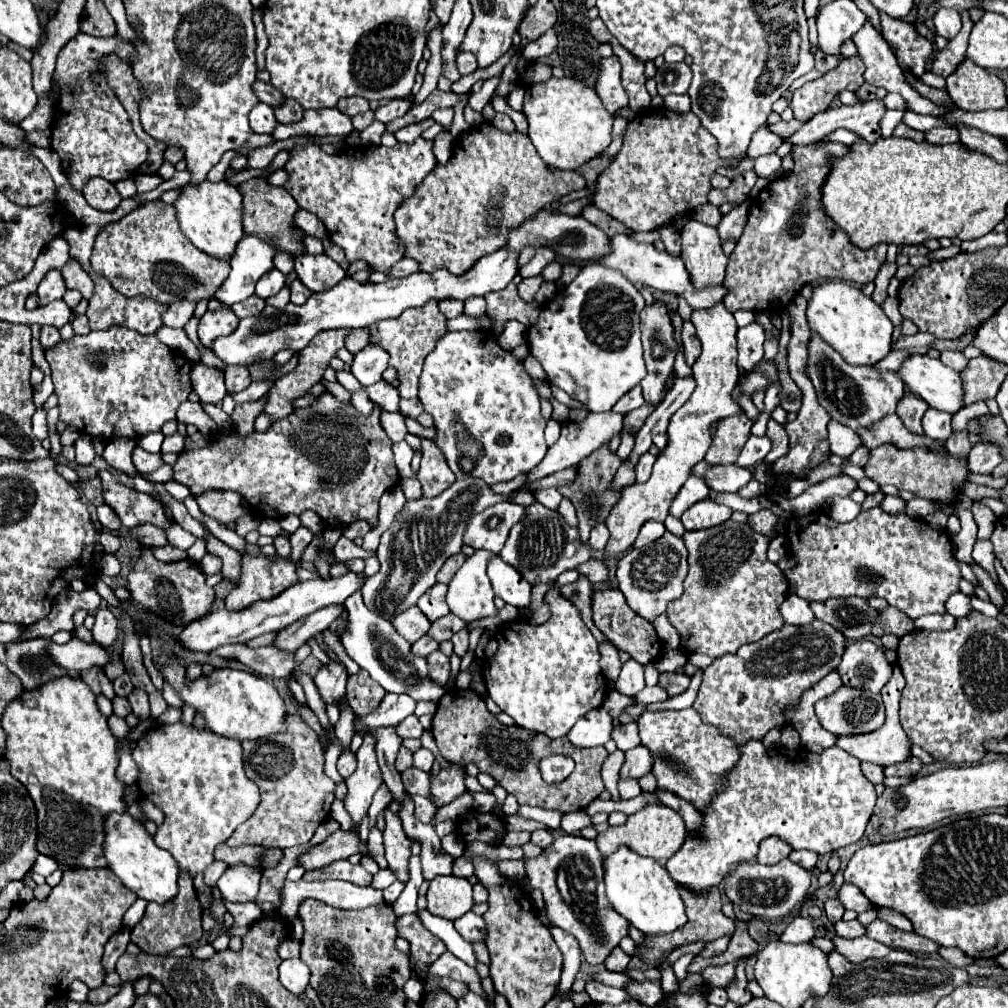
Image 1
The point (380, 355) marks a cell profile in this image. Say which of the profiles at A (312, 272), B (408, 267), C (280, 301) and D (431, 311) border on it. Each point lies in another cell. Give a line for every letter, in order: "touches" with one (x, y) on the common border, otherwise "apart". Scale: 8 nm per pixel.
A: apart
B: apart
C: apart
D: touches (383, 349)

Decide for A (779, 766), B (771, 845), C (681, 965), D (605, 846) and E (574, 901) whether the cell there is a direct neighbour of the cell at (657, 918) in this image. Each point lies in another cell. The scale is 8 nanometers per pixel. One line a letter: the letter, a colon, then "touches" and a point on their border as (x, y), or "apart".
A: touches (671, 876)
B: apart
C: apart
D: touches (635, 853)
E: touches (607, 896)

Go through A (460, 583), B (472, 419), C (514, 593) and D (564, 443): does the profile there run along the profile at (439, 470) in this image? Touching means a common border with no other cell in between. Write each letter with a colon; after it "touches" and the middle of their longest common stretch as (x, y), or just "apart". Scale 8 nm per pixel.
A: apart
B: touches (444, 458)
C: apart
D: apart

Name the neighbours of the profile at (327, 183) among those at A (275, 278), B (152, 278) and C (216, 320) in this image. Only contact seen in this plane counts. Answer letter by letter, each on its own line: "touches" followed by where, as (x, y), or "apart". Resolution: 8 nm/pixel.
A: apart
B: apart
C: apart

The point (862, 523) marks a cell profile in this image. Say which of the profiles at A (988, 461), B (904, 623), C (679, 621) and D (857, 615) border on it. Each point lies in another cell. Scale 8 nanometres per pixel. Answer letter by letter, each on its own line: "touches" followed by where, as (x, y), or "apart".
A: apart
B: touches (902, 611)
C: touches (786, 578)
D: touches (838, 597)

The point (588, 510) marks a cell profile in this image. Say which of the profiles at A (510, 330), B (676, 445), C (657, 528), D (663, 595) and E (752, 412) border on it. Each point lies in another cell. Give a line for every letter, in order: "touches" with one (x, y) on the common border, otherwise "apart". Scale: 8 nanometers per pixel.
A: apart
B: touches (613, 506)
C: apart
D: apart
E: apart

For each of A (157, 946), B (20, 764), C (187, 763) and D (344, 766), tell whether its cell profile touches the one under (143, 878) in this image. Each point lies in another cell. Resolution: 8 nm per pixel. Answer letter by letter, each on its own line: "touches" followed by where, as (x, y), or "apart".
A: touches (174, 897)
B: touches (104, 835)
C: touches (167, 851)
D: apart

